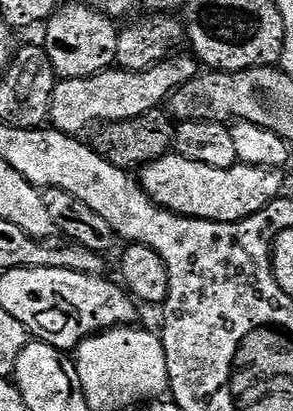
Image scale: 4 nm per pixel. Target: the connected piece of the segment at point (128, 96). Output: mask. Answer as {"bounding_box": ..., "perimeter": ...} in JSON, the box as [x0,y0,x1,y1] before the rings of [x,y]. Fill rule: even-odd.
{"bounding_box":[49,54,200,136],"perimeter":[[[171,54],[154,67],[143,71],[111,69],[101,71],[92,77],[79,79],[59,79],[52,93],[49,126],[65,135],[81,136],[81,131],[95,125],[128,121],[149,111],[157,111],[174,94],[177,87],[183,87],[200,73],[200,64],[193,54]]]}

